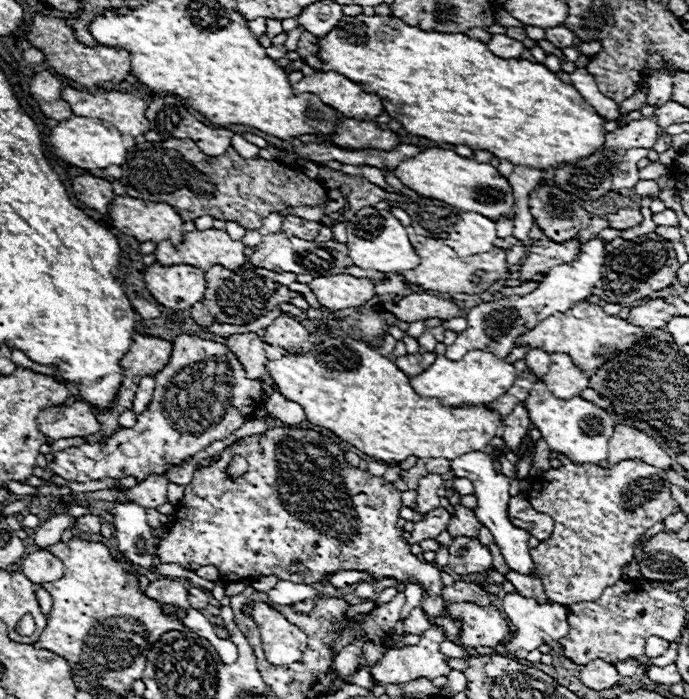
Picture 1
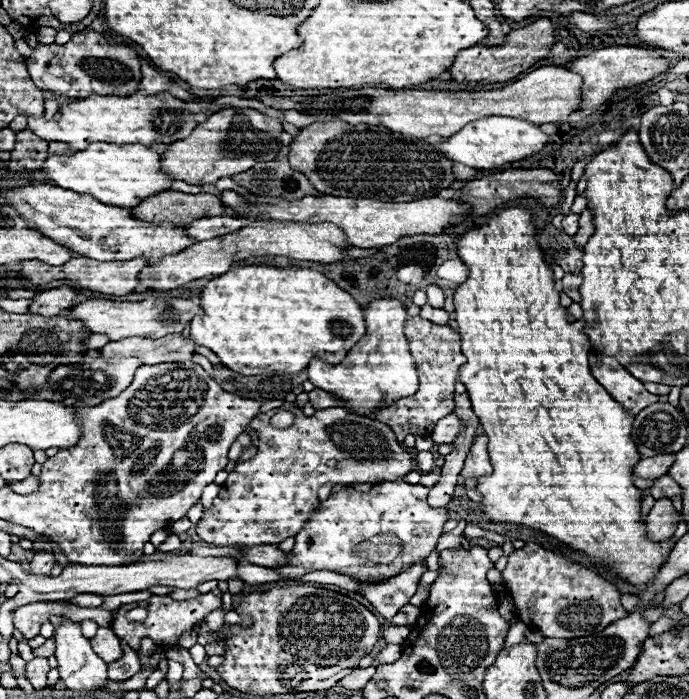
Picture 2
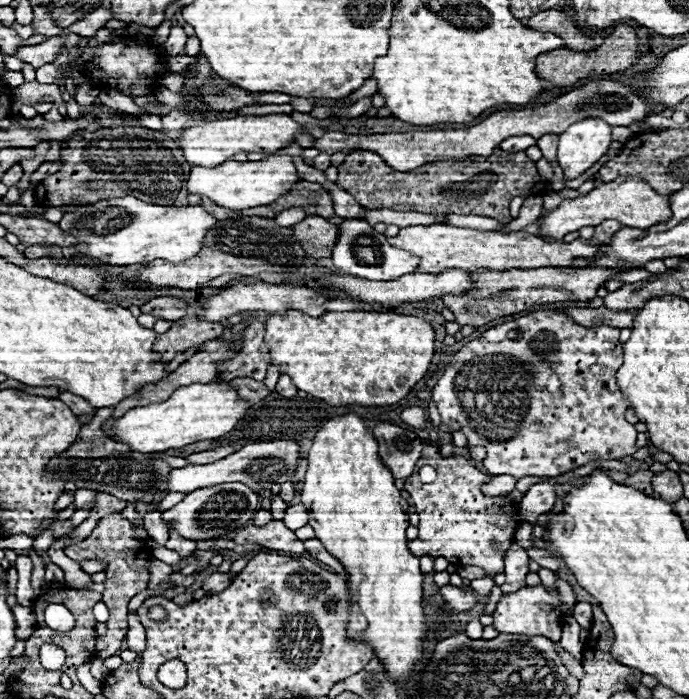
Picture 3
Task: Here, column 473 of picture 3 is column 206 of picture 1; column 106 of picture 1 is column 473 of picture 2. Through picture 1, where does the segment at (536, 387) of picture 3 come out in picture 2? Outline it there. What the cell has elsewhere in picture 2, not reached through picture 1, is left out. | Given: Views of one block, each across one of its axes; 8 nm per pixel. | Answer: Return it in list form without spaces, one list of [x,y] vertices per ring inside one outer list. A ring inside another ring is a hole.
[[[484,434],[474,438],[470,452],[466,456],[464,470],[462,470],[464,478],[480,478],[480,476],[488,476],[492,472],[492,464],[488,458],[488,452],[486,452],[486,444],[488,444],[488,438]]]

